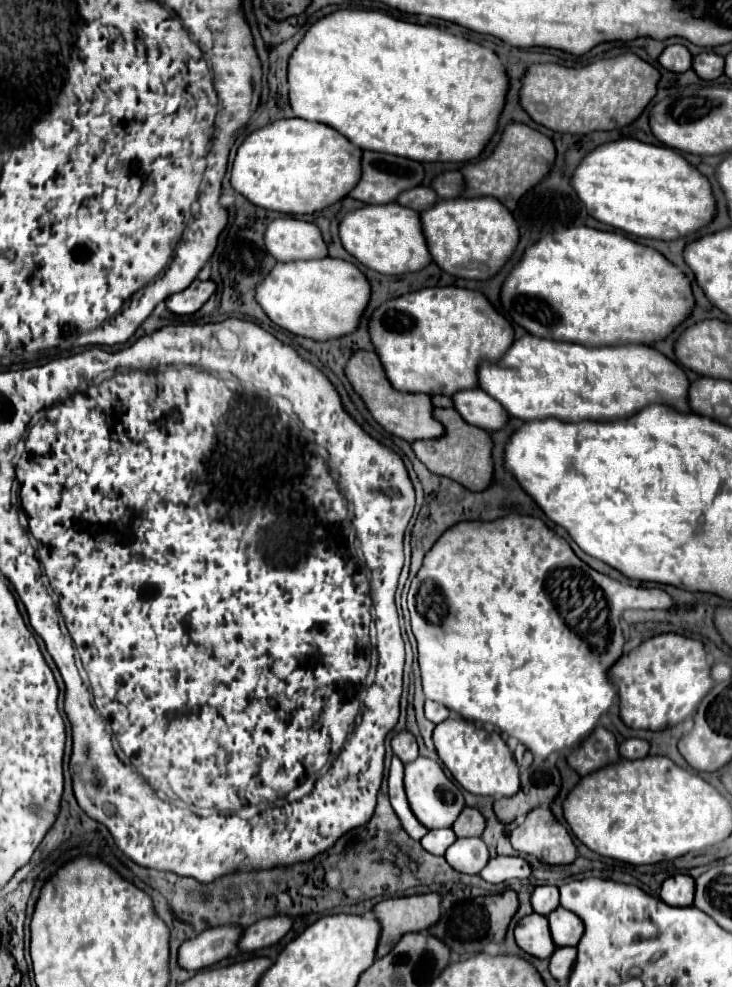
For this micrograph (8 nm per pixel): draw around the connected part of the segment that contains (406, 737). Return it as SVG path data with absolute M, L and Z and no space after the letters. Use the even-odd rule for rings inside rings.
M403 730L401 734L397 734L397 736L391 740L391 748L393 748L393 754L395 754L399 760L403 760L405 764L413 762L413 760L419 756L419 752L417 752L417 742L415 742L415 738L413 738L407 730Z

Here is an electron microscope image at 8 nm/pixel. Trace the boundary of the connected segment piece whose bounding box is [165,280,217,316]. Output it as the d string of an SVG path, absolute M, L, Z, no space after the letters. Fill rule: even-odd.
M193 280L189 284L189 288L185 288L183 292L177 292L175 296L169 296L165 300L167 308L179 316L185 316L185 314L195 314L209 298L211 294L215 292L215 282L207 280L207 282L201 282L201 280Z

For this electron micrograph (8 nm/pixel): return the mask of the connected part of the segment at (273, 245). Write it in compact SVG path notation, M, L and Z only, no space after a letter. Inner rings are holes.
M289 216L277 218L271 222L271 226L267 226L265 242L267 250L277 262L315 260L329 256L321 230L311 222Z

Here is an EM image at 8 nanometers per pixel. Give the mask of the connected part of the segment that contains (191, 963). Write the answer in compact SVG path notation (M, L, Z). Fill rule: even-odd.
M225 924L201 932L179 948L179 966L185 970L201 970L223 958L237 946L243 928L239 924Z

